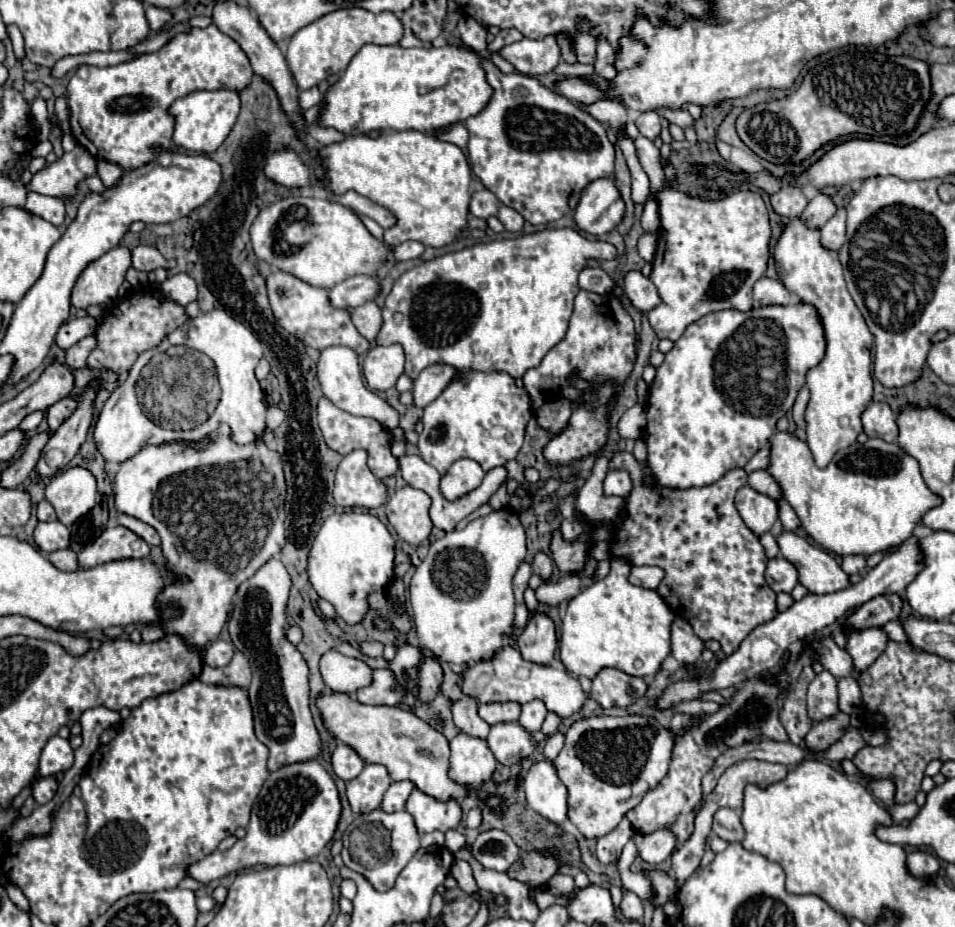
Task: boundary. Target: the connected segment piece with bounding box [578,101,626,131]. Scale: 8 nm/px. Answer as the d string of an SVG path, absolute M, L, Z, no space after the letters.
M594 101L594 105L578 105L586 113L590 113L596 121L610 125L616 131L620 125L626 123L626 109L618 105L618 101Z

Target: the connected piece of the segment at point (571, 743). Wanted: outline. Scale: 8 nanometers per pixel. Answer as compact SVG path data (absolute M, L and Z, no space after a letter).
M630 715L630 717L590 717L578 719L566 733L566 743L560 755L552 761L560 781L568 789L568 819L578 827L578 831L588 839L598 839L610 833L622 817L640 803L644 793L656 787L668 773L668 763L672 757L676 735L660 725L654 717Z

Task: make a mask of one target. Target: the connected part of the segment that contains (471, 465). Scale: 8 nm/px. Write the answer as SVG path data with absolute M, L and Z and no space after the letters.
M458 459L440 479L440 491L448 501L456 501L474 491L484 479L482 467L472 459Z

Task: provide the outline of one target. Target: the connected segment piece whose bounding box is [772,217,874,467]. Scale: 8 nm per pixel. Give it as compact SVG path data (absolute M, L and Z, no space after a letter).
M796 217L790 219L774 247L774 267L786 289L800 297L802 303L812 305L824 327L826 355L806 375L810 389L810 403L806 407L806 433L808 447L818 467L826 467L838 449L850 447L862 431L860 413L872 397L872 345L874 335L870 333L862 313L852 301L838 253L826 249L820 243L820 229L810 229Z

